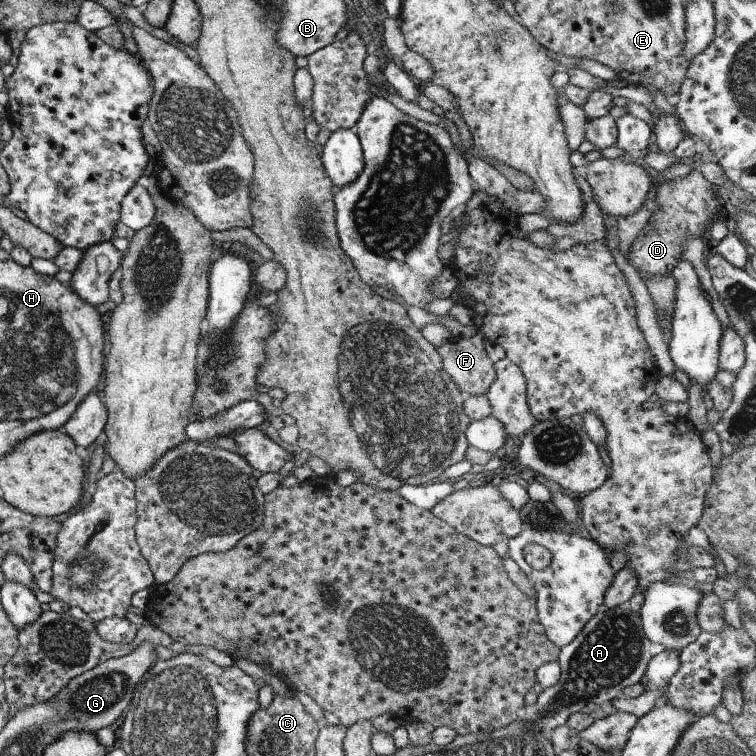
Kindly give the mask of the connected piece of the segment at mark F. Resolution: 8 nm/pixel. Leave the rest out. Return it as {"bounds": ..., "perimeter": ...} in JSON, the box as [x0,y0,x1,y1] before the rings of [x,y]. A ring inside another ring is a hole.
{"bounds":[437,332,496,397],"perimeter":[[[478,332],[471,338],[450,338],[437,349],[445,372],[465,397],[486,395],[496,380],[495,364],[484,350],[486,340]]]}

